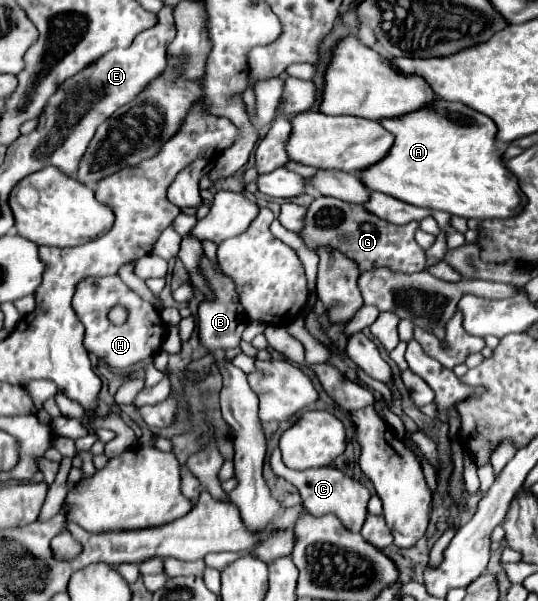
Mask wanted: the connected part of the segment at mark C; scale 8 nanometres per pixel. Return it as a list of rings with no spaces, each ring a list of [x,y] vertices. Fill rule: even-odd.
[[[274,449],[270,455],[270,467],[276,475],[284,477],[286,481],[294,483],[294,487],[300,491],[302,501],[304,501],[304,509],[308,513],[318,515],[326,515],[332,513],[336,515],[342,525],[346,525],[346,529],[350,529],[350,533],[360,533],[362,529],[362,521],[366,521],[368,515],[368,501],[370,501],[370,491],[356,479],[344,475],[342,471],[338,471],[336,467],[322,467],[322,469],[308,469],[308,471],[294,471],[288,469],[280,457],[280,449]]]

